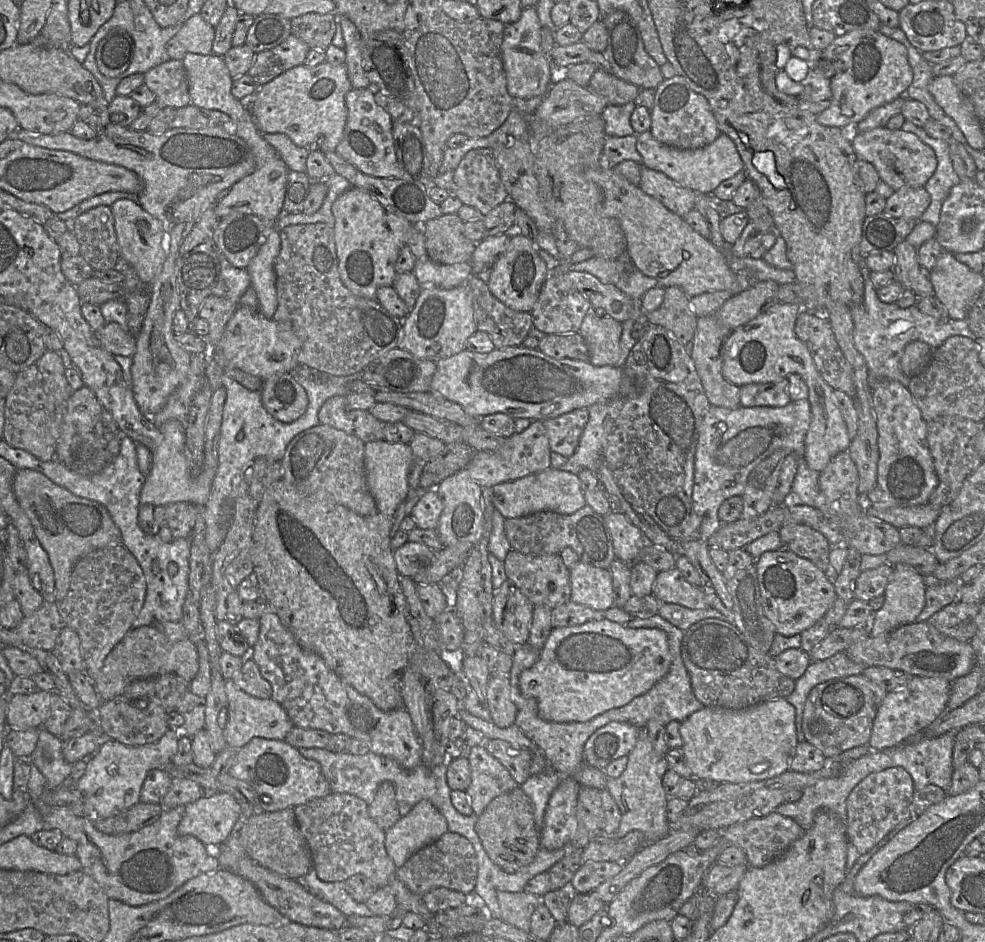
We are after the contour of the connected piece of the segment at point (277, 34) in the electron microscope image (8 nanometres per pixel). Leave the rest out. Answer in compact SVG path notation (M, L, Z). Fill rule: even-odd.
M259 14L247 33L246 45L259 53L278 46L291 33L291 20L278 14Z

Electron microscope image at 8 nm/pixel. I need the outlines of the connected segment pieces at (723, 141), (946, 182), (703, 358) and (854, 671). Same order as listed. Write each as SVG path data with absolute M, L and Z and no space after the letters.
M649 131L636 134L636 137L637 151L643 158L642 165L664 173L679 186L696 193L711 195L721 182L744 171L744 163L735 143L724 133L711 144L695 150L667 146L655 139Z
M909 121L902 125L901 130L916 135L922 142L930 146L936 154L937 168L924 186L930 194L930 204L919 221L930 222L937 226L942 205L947 199L951 188L961 182L950 158L948 141L930 137L923 128Z
M717 314L698 317L697 327L691 344L686 347L694 361L694 365L708 400L713 406L736 409L741 406L741 390L730 383L722 373L724 349L731 330L717 318Z
M845 652L837 653L836 655L822 661L811 661L805 673L795 681L795 688L793 692L785 698L795 708L795 725L798 743L806 742L804 733L802 731L802 718L805 702L812 688L828 680L839 679L847 676L861 675L864 669L867 667L870 666L863 666L861 664L855 663L846 655Z

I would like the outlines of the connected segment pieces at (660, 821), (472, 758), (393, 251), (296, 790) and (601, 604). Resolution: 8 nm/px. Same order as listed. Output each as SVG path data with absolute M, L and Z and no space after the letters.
M641 728L639 739L628 754L628 763L618 778L608 778L606 789L611 793L621 812L621 822L613 835L621 838L631 831L640 831L648 842L656 842L671 831L666 815L668 797L663 788L663 776L667 771L666 756L659 755L653 748L645 728Z
M484 745L468 748L465 756L471 770L471 782L465 792L473 813L477 816L494 798L519 786L509 771Z
M351 187L334 201L332 213L341 281L352 293L376 299L380 287L393 286L397 276L395 263L401 248L407 245L412 224L386 211L375 198L357 187Z
M252 738L236 751L236 763L229 769L228 774L244 781L257 797L263 795L263 800L269 802L267 805L263 800L259 800L264 811L294 808L332 793L320 764L302 756L297 748L285 740Z
M578 561L569 569L571 601L603 612L616 605L612 577L607 569Z

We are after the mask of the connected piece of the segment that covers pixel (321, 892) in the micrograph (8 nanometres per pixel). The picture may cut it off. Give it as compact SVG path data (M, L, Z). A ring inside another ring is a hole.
M314 868L303 878L302 884L320 899L334 905L346 916L373 916L373 912L365 903L356 902L346 891L345 881L326 882L321 880Z

